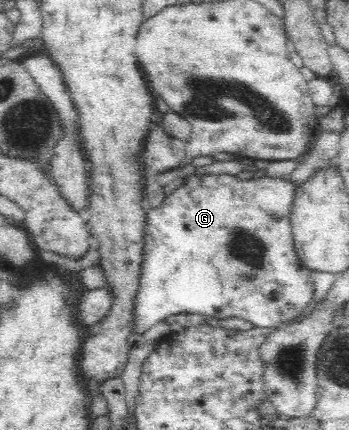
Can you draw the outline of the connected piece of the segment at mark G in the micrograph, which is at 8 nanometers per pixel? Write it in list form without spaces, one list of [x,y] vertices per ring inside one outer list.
[[[192,173],[183,178],[183,185],[179,185],[175,191],[166,194],[161,206],[155,212],[145,213],[145,227],[143,229],[143,242],[141,256],[141,273],[139,273],[139,287],[135,299],[133,299],[133,329],[131,334],[142,334],[151,329],[153,325],[165,320],[169,315],[178,313],[198,313],[203,317],[225,319],[237,317],[250,321],[259,328],[277,329],[287,323],[292,323],[296,317],[305,317],[305,308],[314,299],[315,284],[311,277],[311,270],[301,265],[294,247],[294,235],[290,220],[293,200],[299,185],[286,177],[255,177],[242,179],[226,173]]]

